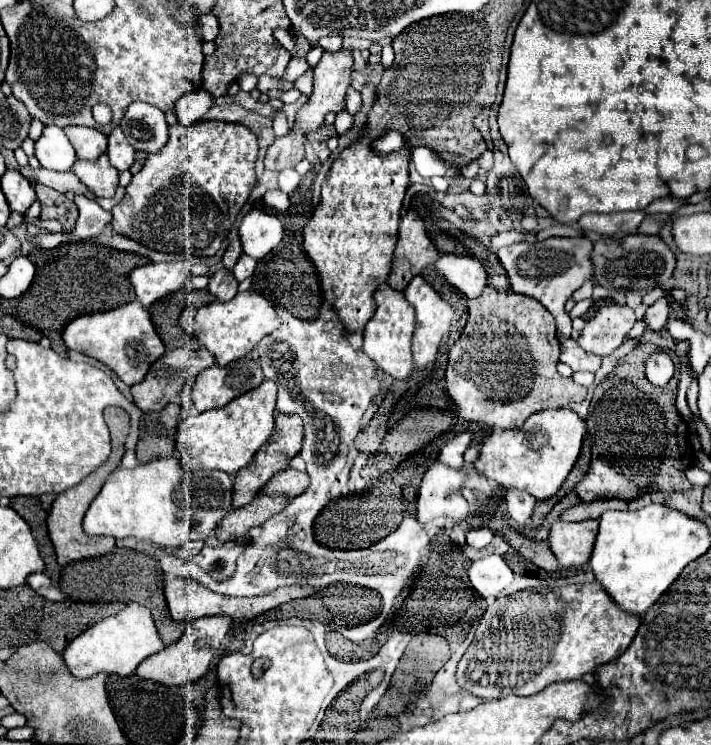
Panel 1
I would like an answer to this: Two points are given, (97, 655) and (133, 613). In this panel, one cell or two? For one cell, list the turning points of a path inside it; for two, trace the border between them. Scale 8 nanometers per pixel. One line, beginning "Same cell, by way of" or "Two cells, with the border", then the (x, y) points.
Same cell, by way of (119, 633)

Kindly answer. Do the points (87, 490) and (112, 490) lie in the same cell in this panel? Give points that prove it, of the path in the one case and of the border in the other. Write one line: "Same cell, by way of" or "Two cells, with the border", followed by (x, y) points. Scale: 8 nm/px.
Two cells, with the border (84, 518), (89, 505), (91, 505), (93, 499), (97, 497), (99, 491), (103, 488), (103, 483), (105, 483), (107, 477), (117, 467), (120, 467)

